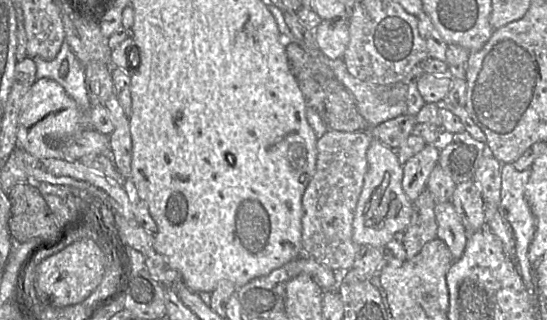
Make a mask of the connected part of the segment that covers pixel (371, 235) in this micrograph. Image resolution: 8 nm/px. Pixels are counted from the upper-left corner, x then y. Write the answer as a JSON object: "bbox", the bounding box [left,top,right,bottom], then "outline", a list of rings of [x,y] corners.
{"bbox":[352,140,413,248],"outline":[[[373,140],[366,152],[368,163],[364,183],[358,198],[352,224],[352,240],[359,247],[383,248],[397,232],[403,232],[410,224],[413,214],[412,201],[402,188],[403,164],[399,162],[396,149]]]}

